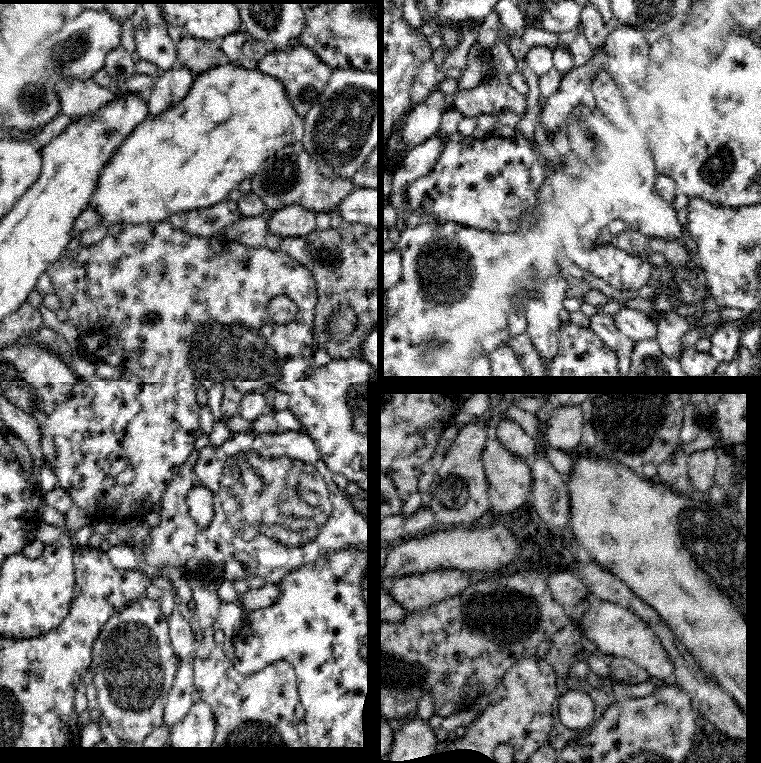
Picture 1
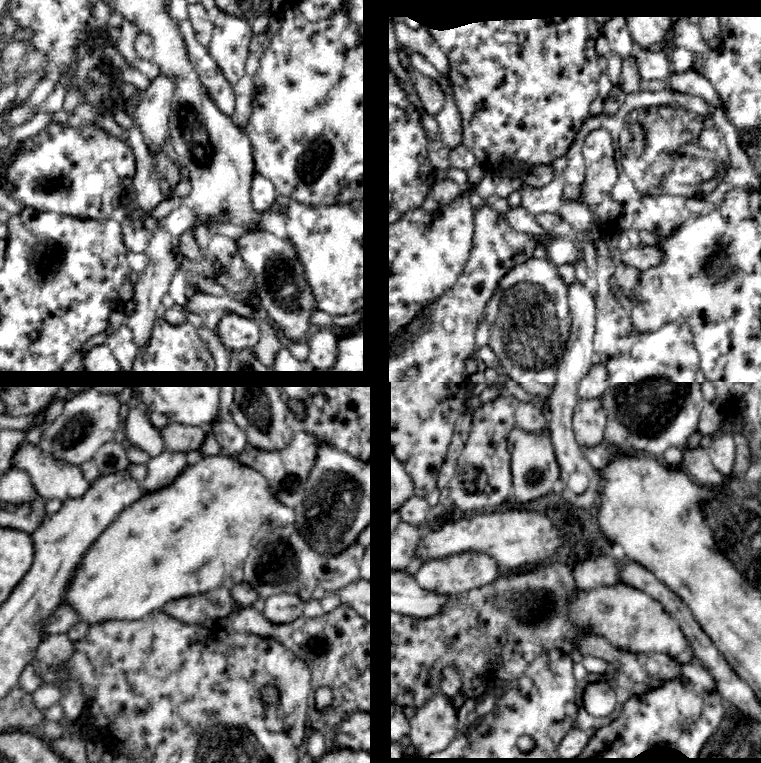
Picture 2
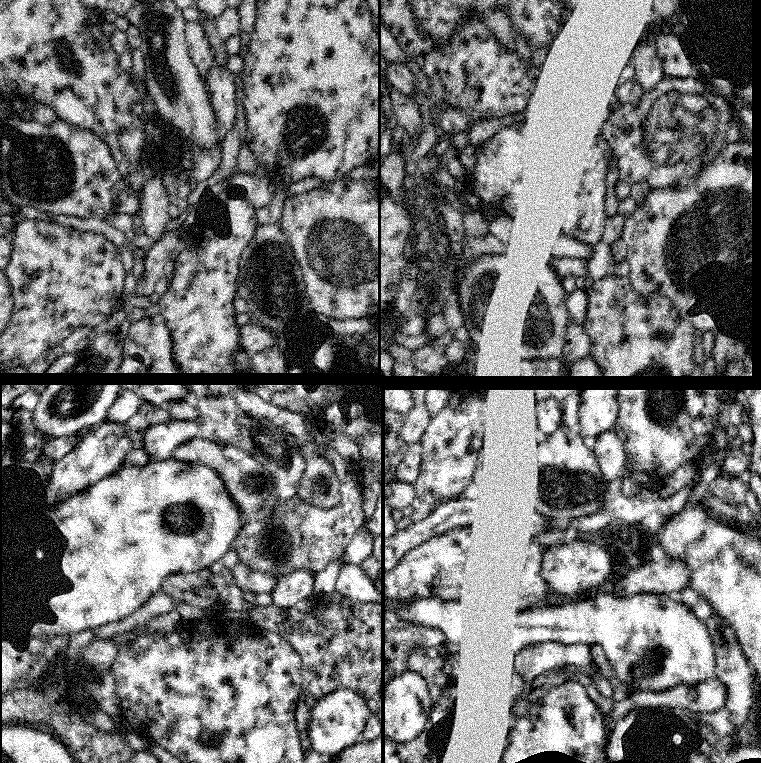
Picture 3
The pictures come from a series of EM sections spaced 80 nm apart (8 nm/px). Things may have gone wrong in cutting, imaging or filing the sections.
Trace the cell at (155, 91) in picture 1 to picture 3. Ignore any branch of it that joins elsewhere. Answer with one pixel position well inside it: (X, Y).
(159, 440)

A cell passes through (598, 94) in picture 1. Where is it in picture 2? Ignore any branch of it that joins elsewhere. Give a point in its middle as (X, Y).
(211, 77)

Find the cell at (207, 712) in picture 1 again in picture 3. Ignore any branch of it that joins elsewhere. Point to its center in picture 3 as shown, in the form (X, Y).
(598, 414)

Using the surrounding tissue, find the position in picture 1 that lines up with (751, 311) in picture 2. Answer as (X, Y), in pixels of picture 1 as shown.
(352, 652)

